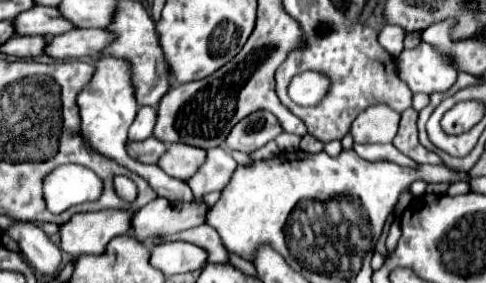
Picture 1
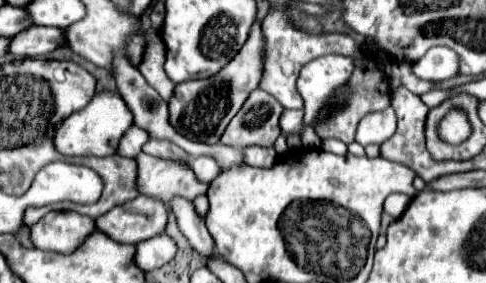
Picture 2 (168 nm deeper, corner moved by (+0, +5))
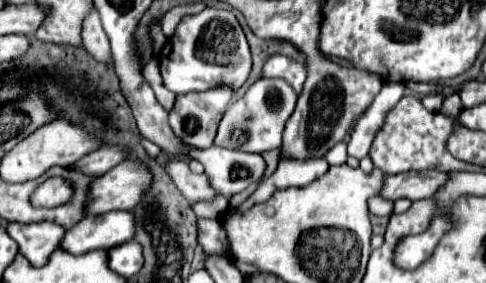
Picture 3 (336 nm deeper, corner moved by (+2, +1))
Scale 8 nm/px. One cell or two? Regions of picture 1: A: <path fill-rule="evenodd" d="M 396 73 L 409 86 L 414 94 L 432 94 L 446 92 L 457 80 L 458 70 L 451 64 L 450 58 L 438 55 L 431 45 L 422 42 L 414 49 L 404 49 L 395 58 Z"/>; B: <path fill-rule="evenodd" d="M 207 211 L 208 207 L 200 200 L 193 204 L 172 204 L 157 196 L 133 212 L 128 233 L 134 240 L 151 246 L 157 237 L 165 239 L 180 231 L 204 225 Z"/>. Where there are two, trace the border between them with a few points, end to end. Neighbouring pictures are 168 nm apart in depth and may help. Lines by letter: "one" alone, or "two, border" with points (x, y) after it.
A: one
B: one

